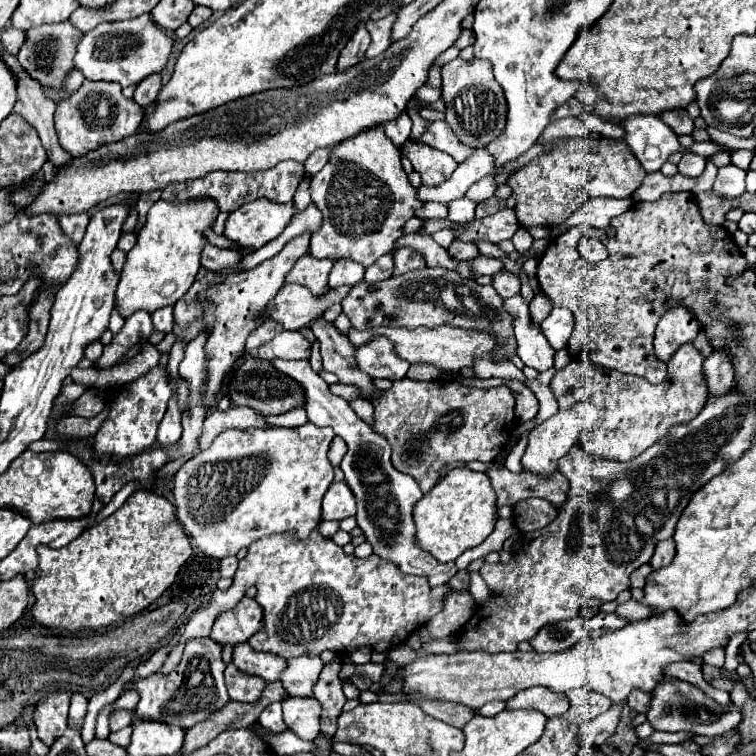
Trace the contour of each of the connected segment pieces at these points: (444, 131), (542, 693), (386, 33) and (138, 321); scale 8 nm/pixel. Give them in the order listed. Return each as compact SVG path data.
M429 121L429 125L427 125L421 141L425 141L425 145L429 145L433 149L439 149L439 151L449 153L457 163L465 161L473 153L473 149L465 147L453 135L453 131L449 129L449 125L445 121Z
M533 687L533 689L519 691L515 697L511 697L507 701L507 709L509 711L535 709L543 713L547 719L553 719L553 717L563 715L569 709L569 701L563 693L549 691L547 687Z
M391 13L379 21L367 21L367 31L371 33L371 45L367 51L367 57L373 59L377 55L381 55L387 47L391 47L393 39L391 39L391 27L397 19L397 13Z
M137 311L135 315L125 319L125 325L117 335L113 335L113 341L103 347L103 355L95 361L95 367L111 367L117 361L125 357L125 353L135 347L139 341L149 339L153 335L153 323L149 311Z

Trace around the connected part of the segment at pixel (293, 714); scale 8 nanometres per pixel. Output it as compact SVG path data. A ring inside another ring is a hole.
M285 697L283 721L301 739L311 741L319 733L321 705L313 697Z

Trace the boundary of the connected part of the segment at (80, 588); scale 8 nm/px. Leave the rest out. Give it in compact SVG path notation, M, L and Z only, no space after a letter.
M139 489L113 515L83 531L73 543L61 549L39 545L37 555L39 565L33 579L35 621L45 627L77 631L81 627L99 629L117 621L125 621L127 617L151 605L175 581L179 567L191 557L191 545L181 523L175 517L175 505L163 495Z

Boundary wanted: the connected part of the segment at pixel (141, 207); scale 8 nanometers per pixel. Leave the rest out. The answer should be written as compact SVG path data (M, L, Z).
M156 190L147 194L142 194L139 197L139 200L135 206L139 214L139 222L137 227L134 230L134 234L137 235L139 229L145 224L146 215L153 205L154 202L158 201L161 198L161 190Z

